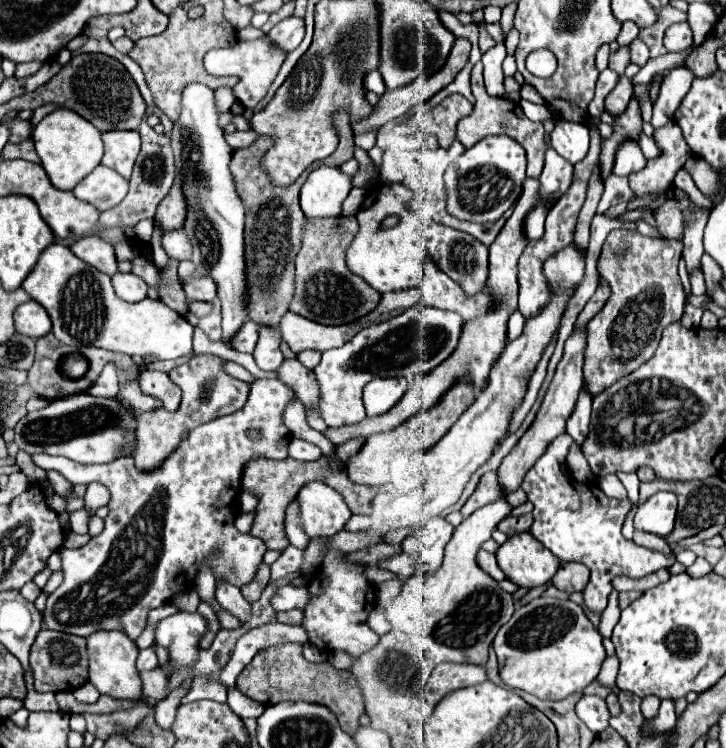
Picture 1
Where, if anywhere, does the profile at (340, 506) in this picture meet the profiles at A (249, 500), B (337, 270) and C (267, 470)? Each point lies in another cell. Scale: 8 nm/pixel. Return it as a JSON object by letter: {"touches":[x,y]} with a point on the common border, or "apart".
{"A":"apart","B":"apart","C":{"touches":[329,487]}}

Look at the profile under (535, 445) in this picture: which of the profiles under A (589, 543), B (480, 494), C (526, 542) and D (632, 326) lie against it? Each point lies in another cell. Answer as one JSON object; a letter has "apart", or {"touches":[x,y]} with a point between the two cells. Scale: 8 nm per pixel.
{"A":{"touches":[539,456]},"B":{"touches":[499,482]},"C":"apart","D":{"touches":[583,355]}}

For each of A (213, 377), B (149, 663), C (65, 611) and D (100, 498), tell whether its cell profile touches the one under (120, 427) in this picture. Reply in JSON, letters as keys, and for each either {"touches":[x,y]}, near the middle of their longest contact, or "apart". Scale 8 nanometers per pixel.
{"A":{"touches":[135,431]},"B":"apart","C":{"touches":[76,461]},"D":"apart"}

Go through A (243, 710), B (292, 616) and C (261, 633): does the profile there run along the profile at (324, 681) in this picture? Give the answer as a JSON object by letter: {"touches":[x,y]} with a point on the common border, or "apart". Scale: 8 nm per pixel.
{"A":{"touches":[249,697]},"B":"apart","C":{"touches":[261,651]}}

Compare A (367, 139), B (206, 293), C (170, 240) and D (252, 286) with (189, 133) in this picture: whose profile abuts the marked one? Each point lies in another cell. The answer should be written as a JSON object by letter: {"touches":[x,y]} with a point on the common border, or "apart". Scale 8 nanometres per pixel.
{"A":"apart","B":{"touches":[212,280]},"C":{"touches":[189,241]},"D":{"touches":[243,231]}}

